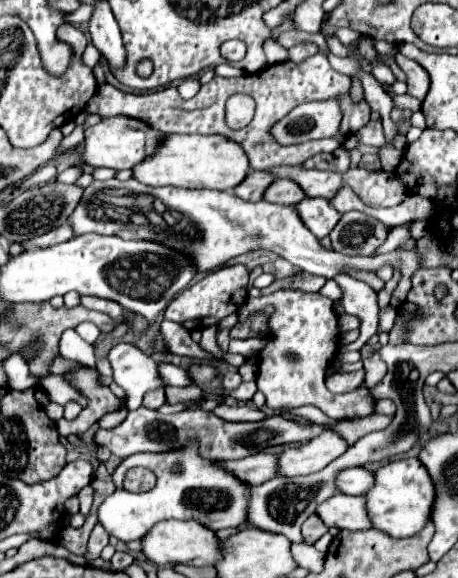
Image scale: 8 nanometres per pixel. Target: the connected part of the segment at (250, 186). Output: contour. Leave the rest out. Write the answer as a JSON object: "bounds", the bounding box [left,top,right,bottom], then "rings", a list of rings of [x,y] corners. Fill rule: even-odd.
{"bounds":[232,170,274,202],"rings":[[[264,170],[250,172],[248,178],[244,178],[232,192],[244,200],[258,202],[258,200],[262,200],[262,194],[268,188],[268,182],[274,182],[274,176],[270,176],[268,172],[264,172]]]}

